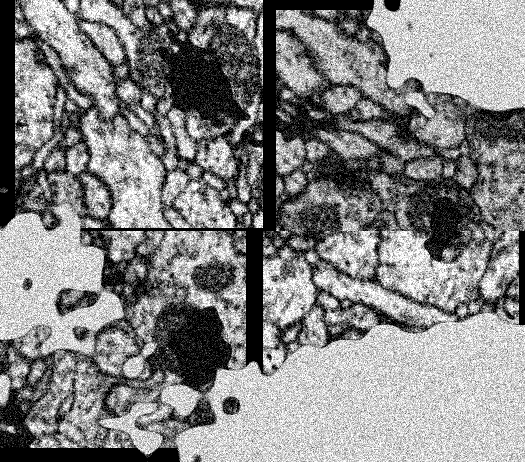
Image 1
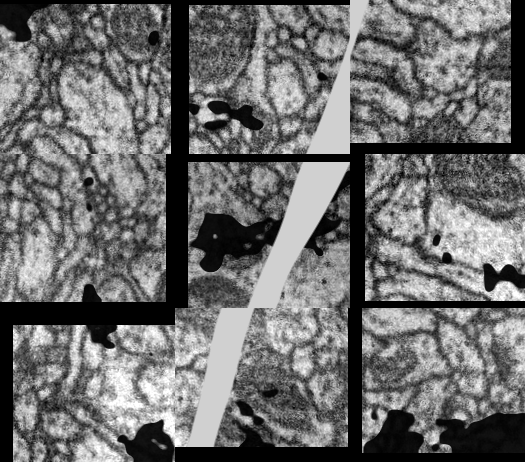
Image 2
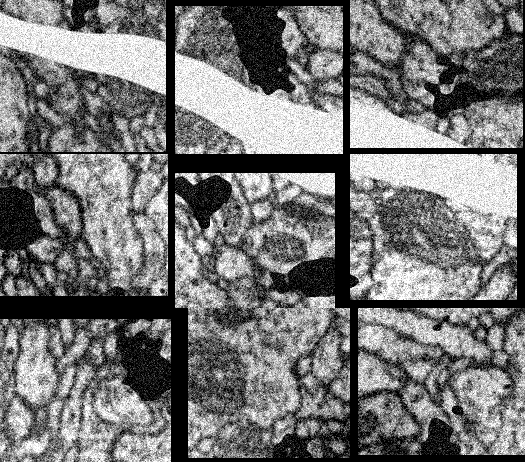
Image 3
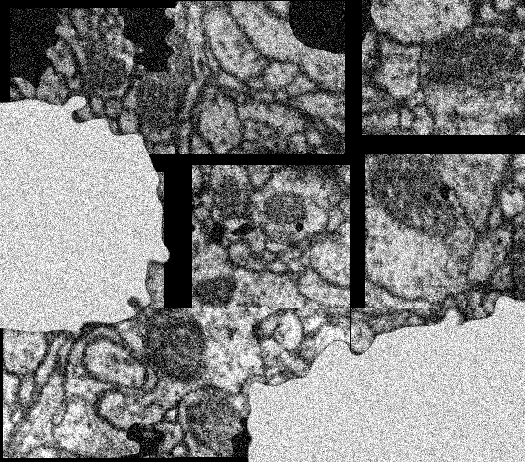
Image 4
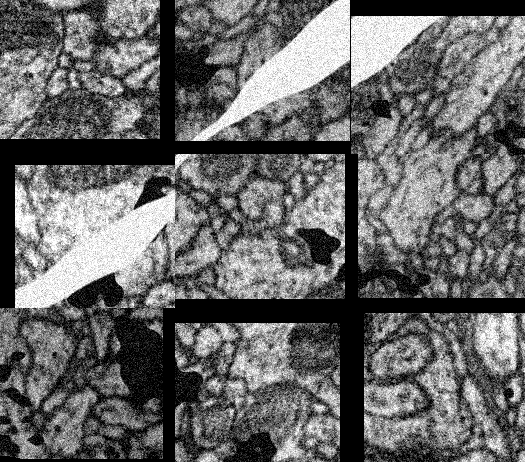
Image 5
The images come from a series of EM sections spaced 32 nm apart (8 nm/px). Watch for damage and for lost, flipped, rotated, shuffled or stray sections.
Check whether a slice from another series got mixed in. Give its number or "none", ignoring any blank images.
none

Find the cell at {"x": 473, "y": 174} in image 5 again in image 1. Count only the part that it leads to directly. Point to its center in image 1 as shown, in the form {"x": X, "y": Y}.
{"x": 97, "y": 196}

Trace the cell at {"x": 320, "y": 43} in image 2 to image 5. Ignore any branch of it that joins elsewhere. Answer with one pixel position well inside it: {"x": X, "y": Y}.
{"x": 198, "y": 19}

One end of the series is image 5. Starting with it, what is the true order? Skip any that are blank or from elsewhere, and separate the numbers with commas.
5, 4, 1, 3, 2

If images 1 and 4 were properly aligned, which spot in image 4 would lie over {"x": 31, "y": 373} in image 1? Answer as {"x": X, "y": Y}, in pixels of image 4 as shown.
{"x": 23, "y": 385}

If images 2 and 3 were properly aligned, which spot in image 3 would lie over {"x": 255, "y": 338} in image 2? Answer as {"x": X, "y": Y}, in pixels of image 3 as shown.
{"x": 236, "y": 409}

